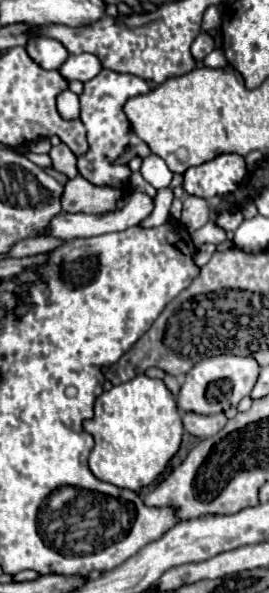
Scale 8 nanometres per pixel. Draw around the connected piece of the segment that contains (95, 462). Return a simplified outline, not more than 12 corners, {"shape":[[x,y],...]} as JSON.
{"shape":[[145,374],[95,400],[95,478],[135,492],[179,450],[181,414]]}

